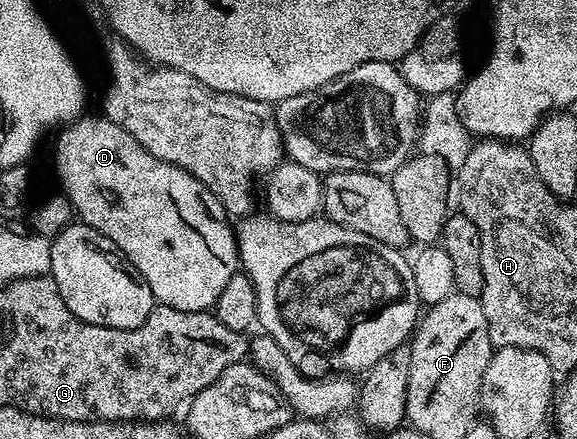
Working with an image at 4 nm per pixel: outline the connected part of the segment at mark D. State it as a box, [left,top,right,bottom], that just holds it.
[56,114,240,311]

